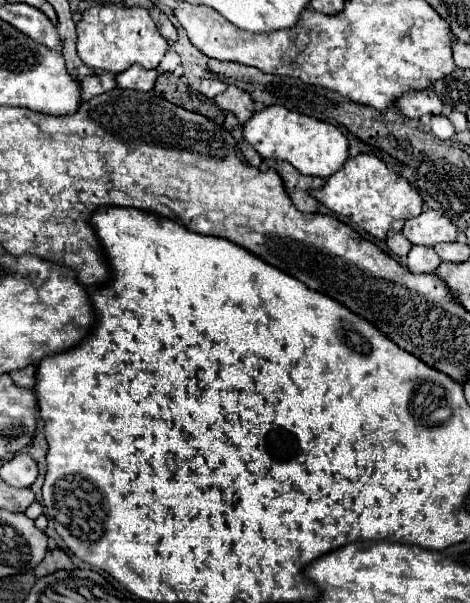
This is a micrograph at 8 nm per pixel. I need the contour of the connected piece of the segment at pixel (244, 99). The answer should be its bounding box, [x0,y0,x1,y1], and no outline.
[215,86,255,124]

